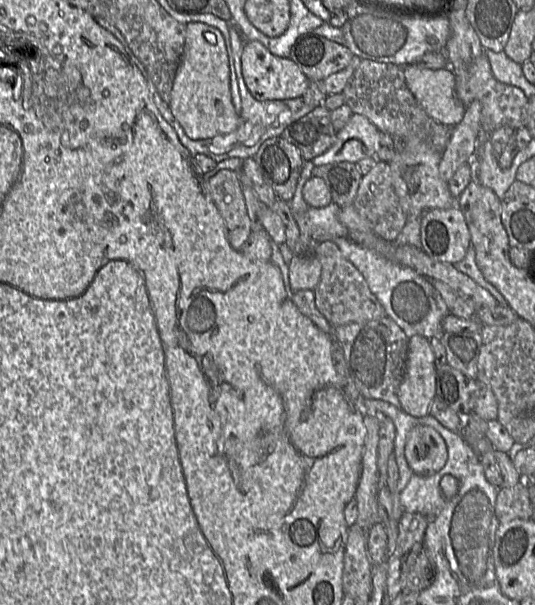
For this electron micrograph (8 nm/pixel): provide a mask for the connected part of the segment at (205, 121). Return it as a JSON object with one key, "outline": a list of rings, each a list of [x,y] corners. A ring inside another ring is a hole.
{"outline":[[[188,23],[185,30],[184,51],[167,105],[186,135],[193,140],[209,139],[230,133],[238,128],[240,116],[236,114],[232,102],[229,58],[224,36],[217,28],[203,23]]]}

